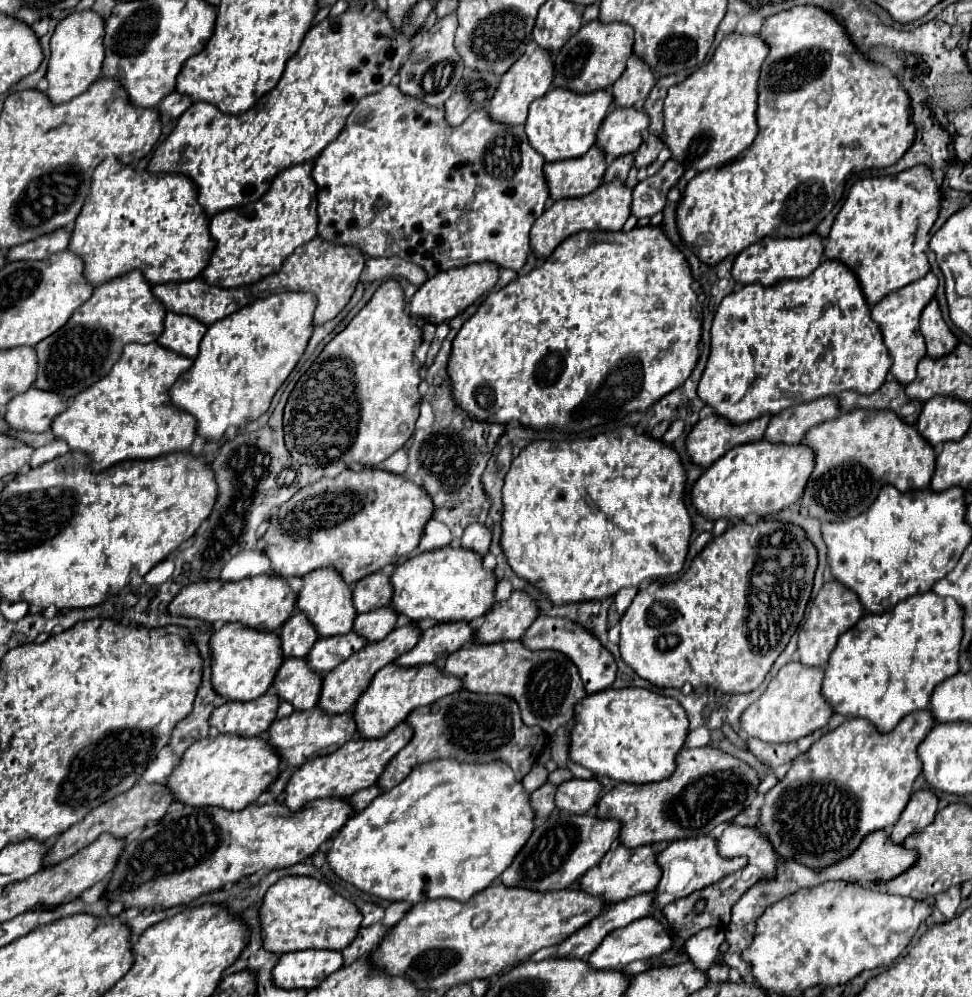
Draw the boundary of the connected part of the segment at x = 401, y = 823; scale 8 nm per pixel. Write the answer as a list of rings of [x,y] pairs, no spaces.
[[[437,759],[437,761],[429,761],[423,765],[417,765],[411,775],[399,783],[397,787],[381,793],[377,799],[373,799],[373,803],[369,807],[365,807],[363,811],[355,813],[345,827],[339,831],[339,835],[333,839],[333,849],[329,851],[327,859],[333,867],[333,871],[343,877],[345,881],[357,885],[361,891],[377,895],[381,899],[387,901],[409,901],[409,903],[421,903],[421,901],[429,901],[429,899],[439,899],[439,897],[451,897],[457,901],[469,901],[473,895],[485,891],[495,879],[501,877],[501,873],[509,867],[509,863],[513,863],[517,851],[521,851],[521,847],[527,843],[529,835],[533,833],[535,827],[535,811],[529,803],[529,793],[523,789],[523,783],[515,779],[513,769],[507,763],[501,761],[493,761],[493,763],[461,763],[455,759]]]

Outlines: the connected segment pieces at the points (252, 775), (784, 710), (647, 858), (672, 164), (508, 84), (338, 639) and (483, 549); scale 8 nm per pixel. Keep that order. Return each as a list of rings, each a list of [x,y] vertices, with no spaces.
[[[217,735],[193,743],[181,757],[181,765],[167,779],[167,787],[185,805],[225,807],[239,811],[257,801],[281,773],[281,755],[261,737]]]
[[[789,661],[769,681],[767,691],[743,713],[741,729],[751,737],[769,743],[797,741],[817,729],[823,729],[833,715],[833,707],[821,695],[823,677],[825,673],[819,667],[805,667],[799,661]]]
[[[615,845],[611,851],[605,853],[605,857],[601,859],[601,863],[597,867],[593,867],[587,875],[583,875],[579,879],[577,885],[591,895],[603,895],[605,901],[611,905],[611,903],[623,901],[627,897],[639,895],[643,891],[653,891],[657,887],[659,879],[661,879],[661,867],[657,867],[657,851],[653,845],[635,847],[635,849]]]
[[[669,159],[653,177],[639,181],[633,189],[631,213],[635,217],[653,217],[655,213],[663,211],[669,189],[679,183],[683,173],[685,167],[681,167],[675,159]]]
[[[531,41],[527,45],[525,55],[521,55],[521,59],[517,59],[517,63],[513,63],[513,67],[501,77],[497,93],[493,95],[491,105],[489,105],[489,115],[499,123],[511,123],[511,125],[525,123],[531,101],[537,97],[543,97],[549,91],[549,87],[553,83],[553,75],[555,75],[553,53],[545,51],[543,47],[537,47]]]
[[[349,631],[345,635],[333,635],[329,639],[319,639],[313,645],[307,661],[315,671],[327,673],[329,669],[337,667],[353,653],[357,653],[363,645],[367,645],[367,639],[357,635],[355,631]]]
[[[473,523],[465,529],[463,533],[463,539],[461,539],[461,545],[467,547],[467,549],[473,549],[481,555],[485,555],[489,551],[489,545],[491,545],[491,537],[493,533],[485,527],[485,525],[479,525],[479,523]]]

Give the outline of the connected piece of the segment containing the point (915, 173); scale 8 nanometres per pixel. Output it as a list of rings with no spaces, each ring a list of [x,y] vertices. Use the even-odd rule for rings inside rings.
[[[915,165],[897,175],[859,179],[851,187],[825,239],[825,257],[843,261],[853,269],[869,305],[875,305],[891,291],[929,273],[925,251],[931,241],[929,231],[939,217],[941,201],[941,185],[935,183],[931,169],[925,165]]]

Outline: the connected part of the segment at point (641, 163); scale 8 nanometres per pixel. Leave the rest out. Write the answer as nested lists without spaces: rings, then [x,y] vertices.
[[[649,135],[649,139],[643,141],[641,147],[635,153],[635,167],[641,169],[641,167],[647,167],[649,163],[653,163],[657,159],[659,151],[663,149],[663,145],[665,143],[663,143],[663,139],[659,135]]]

